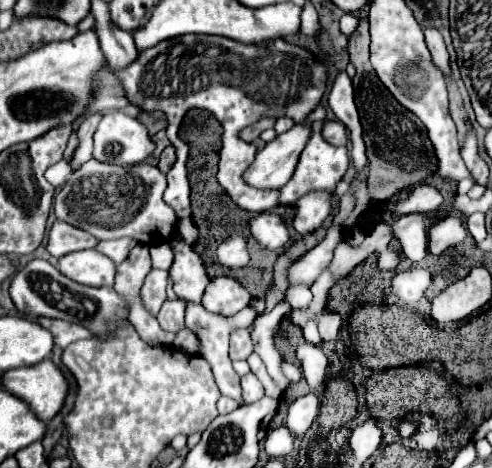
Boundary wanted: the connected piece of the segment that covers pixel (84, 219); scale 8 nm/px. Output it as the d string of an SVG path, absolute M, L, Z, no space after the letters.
M90 160L74 170L64 188L56 194L54 214L58 220L78 226L100 240L128 236L150 246L170 240L176 228L174 210L162 200L164 188L166 176L156 166L114 166Z

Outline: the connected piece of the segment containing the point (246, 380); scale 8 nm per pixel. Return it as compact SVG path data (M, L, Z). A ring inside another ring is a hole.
M250 372L246 376L242 376L242 396L244 396L246 404L252 404L264 396L264 388L262 388L260 380Z

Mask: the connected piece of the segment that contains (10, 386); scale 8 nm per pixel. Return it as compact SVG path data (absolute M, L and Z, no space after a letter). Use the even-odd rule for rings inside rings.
M48 358L34 366L2 372L2 384L12 396L26 402L28 408L44 422L54 418L68 392L64 374Z

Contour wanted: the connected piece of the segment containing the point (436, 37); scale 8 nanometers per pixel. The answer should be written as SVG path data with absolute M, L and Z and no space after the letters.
M428 26L428 28L424 28L424 34L426 34L426 44L428 44L428 50L430 50L430 54L432 54L432 60L434 60L434 64L444 72L444 74L448 74L448 50L446 50L446 44L444 44L444 40L442 40L442 34L440 34L440 30L438 28L434 28L434 26Z

